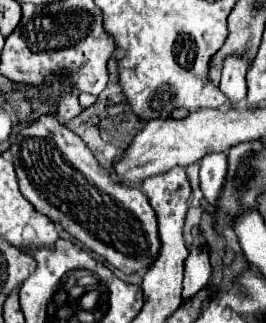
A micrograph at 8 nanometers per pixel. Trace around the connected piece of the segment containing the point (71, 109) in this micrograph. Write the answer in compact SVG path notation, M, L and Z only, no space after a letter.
M63 92L59 98L57 98L57 116L63 120L63 122L69 122L75 114L79 114L83 108L79 106L77 102L77 96L69 94L69 92Z

